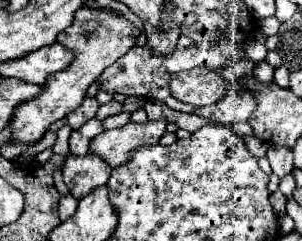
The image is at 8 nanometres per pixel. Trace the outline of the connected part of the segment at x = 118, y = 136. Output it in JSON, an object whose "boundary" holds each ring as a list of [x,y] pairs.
{"boundary":[[[165,119],[147,121],[143,125],[129,121],[125,127],[109,129],[91,141],[91,153],[99,155],[109,167],[119,167],[131,161],[131,151],[143,145],[155,145],[163,137],[167,127]]]}

